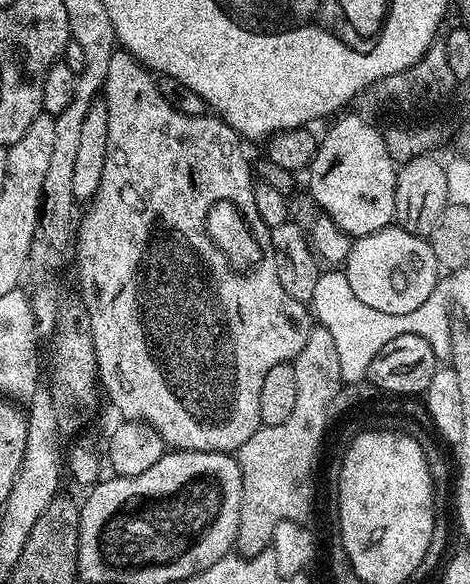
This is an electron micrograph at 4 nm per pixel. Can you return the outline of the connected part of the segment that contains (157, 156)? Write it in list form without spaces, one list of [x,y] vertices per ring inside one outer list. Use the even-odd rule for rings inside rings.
[[[121,48],[115,49],[112,61],[108,63],[108,80],[102,85],[101,97],[104,99],[104,105],[108,112],[108,160],[104,160],[104,176],[100,176],[100,188],[95,192],[94,197],[89,201],[90,211],[85,211],[81,217],[78,226],[78,235],[76,241],[76,270],[78,266],[78,286],[82,289],[82,302],[86,305],[86,314],[90,317],[90,326],[88,325],[88,333],[91,340],[94,341],[94,364],[98,368],[97,381],[100,383],[101,389],[110,397],[110,402],[116,409],[122,413],[123,419],[131,422],[147,422],[152,428],[156,428],[156,432],[160,432],[160,436],[166,441],[167,447],[176,450],[195,450],[196,452],[216,452],[217,454],[225,454],[227,452],[237,452],[240,444],[244,444],[244,440],[248,440],[248,436],[252,436],[262,425],[260,420],[260,388],[264,385],[264,375],[272,368],[276,368],[276,364],[281,362],[293,363],[294,358],[300,352],[300,348],[304,348],[304,344],[310,335],[310,327],[312,325],[312,314],[303,303],[297,302],[292,296],[288,296],[288,292],[284,292],[284,288],[278,279],[278,271],[273,265],[261,268],[251,269],[249,272],[243,272],[234,266],[228,264],[227,259],[223,257],[221,251],[215,249],[214,242],[206,230],[206,217],[209,210],[217,202],[230,202],[239,213],[245,218],[246,223],[251,228],[262,226],[260,220],[260,212],[256,212],[256,200],[254,199],[255,179],[252,177],[252,166],[248,161],[246,163],[246,154],[242,151],[244,145],[243,139],[233,130],[227,122],[223,122],[217,116],[184,116],[184,112],[180,112],[176,108],[172,108],[172,104],[168,104],[168,100],[164,100],[164,96],[158,87],[158,78],[151,71],[147,70],[141,62],[138,62],[133,55],[127,50]]]

